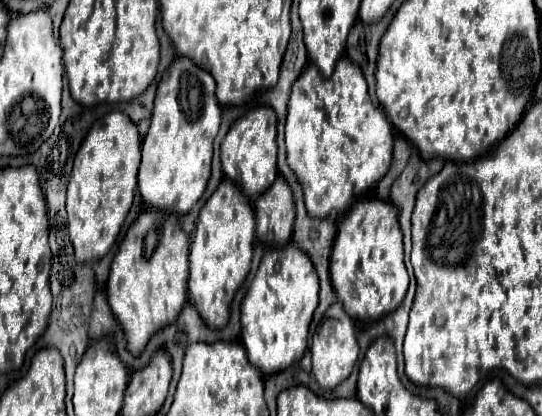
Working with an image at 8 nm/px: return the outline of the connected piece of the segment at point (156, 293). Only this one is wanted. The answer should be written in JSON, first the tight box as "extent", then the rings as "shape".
{"extent":[107,209,189,355],"shape":[[[149,209],[139,215],[139,219],[129,227],[125,239],[119,245],[119,251],[111,263],[111,273],[107,279],[107,301],[113,311],[115,321],[123,329],[127,351],[141,355],[149,339],[161,329],[173,323],[181,313],[181,307],[187,303],[187,277],[189,277],[189,239],[179,227],[175,215],[163,215],[157,209]]]}

